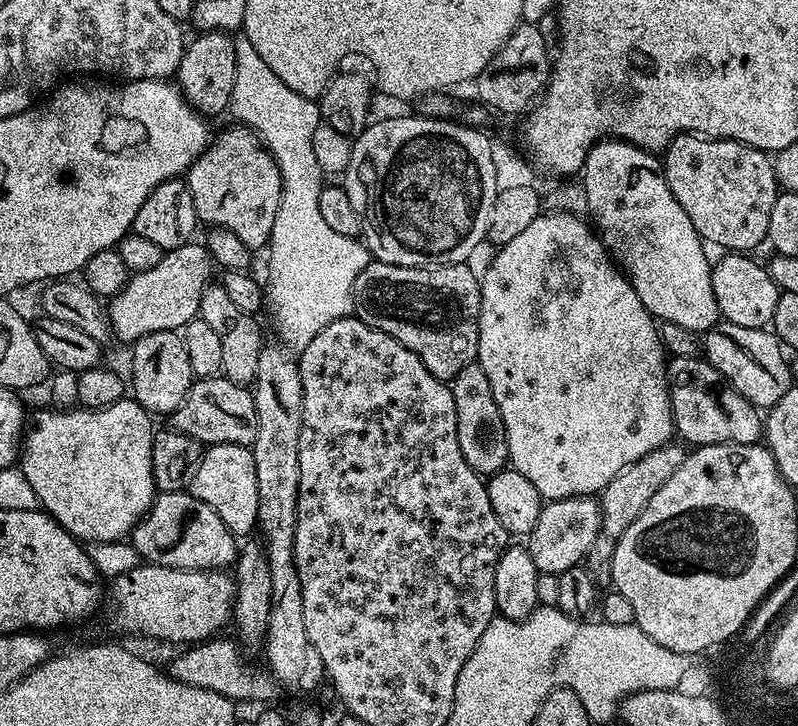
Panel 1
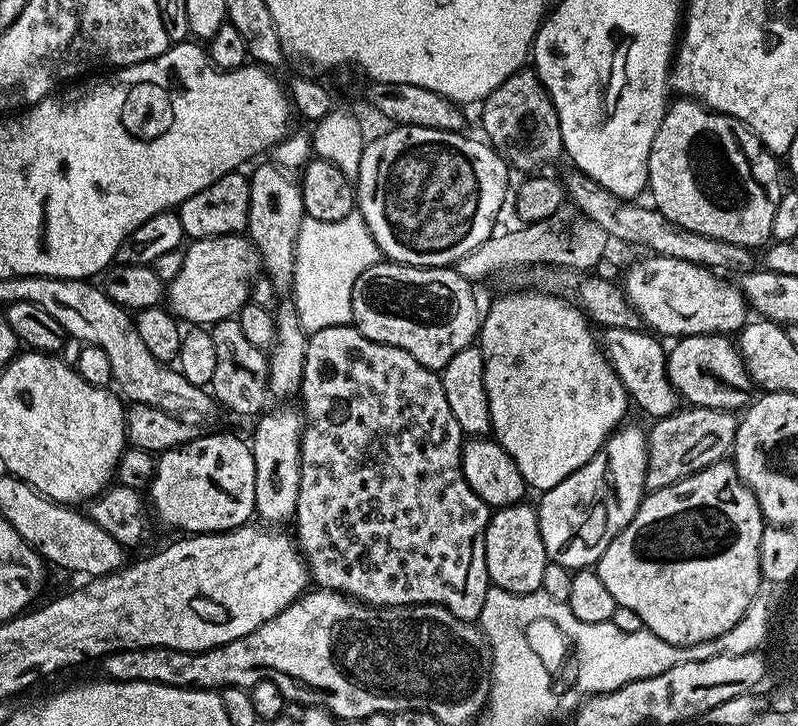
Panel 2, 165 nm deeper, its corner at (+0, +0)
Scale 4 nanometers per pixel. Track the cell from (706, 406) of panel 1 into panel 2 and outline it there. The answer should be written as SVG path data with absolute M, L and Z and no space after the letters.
M606 328L602 332L602 347L610 366L618 374L622 386L627 390L631 403L636 404L651 418L669 416L681 407L681 397L677 396L668 377L668 354L665 345L660 345L651 331L635 328Z

